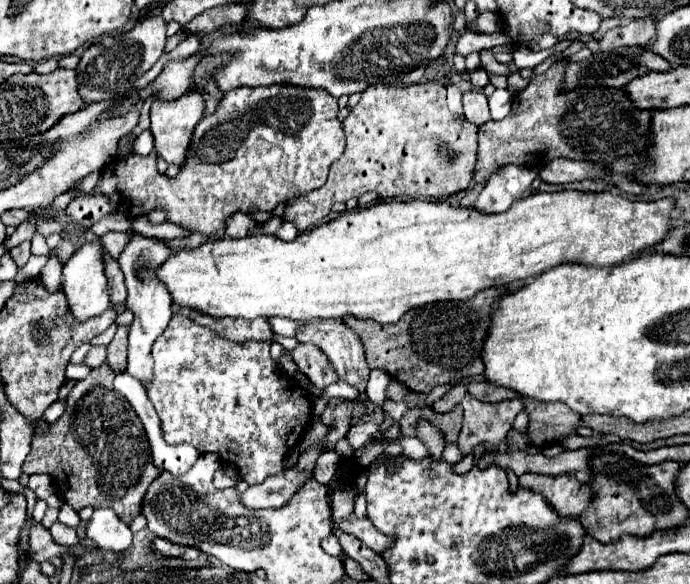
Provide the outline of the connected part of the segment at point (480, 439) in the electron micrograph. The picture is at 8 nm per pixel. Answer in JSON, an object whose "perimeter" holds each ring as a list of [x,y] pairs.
{"perimeter":[[[465,394],[461,404],[465,414],[457,444],[463,450],[463,456],[469,454],[477,444],[493,448],[497,442],[501,442],[511,430],[515,416],[523,410],[523,404],[519,400],[491,404],[475,400],[471,394]]]}

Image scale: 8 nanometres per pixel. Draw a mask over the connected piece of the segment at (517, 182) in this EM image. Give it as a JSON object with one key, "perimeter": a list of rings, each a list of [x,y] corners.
{"perimeter":[[[507,164],[493,172],[481,190],[473,208],[481,212],[505,212],[515,200],[523,198],[531,186],[531,182],[539,176],[539,170],[531,166],[515,166]]]}

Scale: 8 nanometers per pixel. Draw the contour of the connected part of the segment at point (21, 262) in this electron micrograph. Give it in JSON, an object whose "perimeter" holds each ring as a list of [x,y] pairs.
{"perimeter":[[[27,240],[27,242],[21,242],[19,246],[15,246],[15,248],[11,248],[11,258],[15,260],[15,264],[17,266],[25,266],[27,264],[27,260],[29,260],[29,256],[31,256],[31,242]]]}

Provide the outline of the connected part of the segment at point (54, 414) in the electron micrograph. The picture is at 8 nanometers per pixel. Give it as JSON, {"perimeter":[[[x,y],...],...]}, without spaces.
{"perimeter":[[[57,400],[55,404],[51,404],[51,406],[45,410],[43,418],[45,418],[47,422],[53,423],[55,420],[59,420],[59,418],[63,416],[65,408],[67,408],[67,400]]]}

